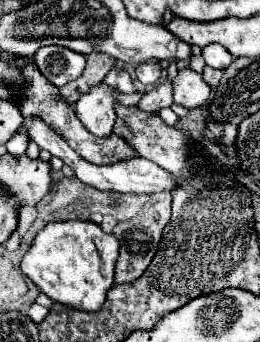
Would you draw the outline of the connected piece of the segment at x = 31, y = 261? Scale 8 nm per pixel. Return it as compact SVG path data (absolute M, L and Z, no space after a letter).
M58 221L58 223L48 223L36 235L30 251L22 259L22 271L52 301L62 303L62 305L72 307L72 309L92 313L104 305L106 293L114 285L114 263L116 263L116 259L118 259L118 239L114 235L104 233L100 229L100 225L96 225L92 221Z

